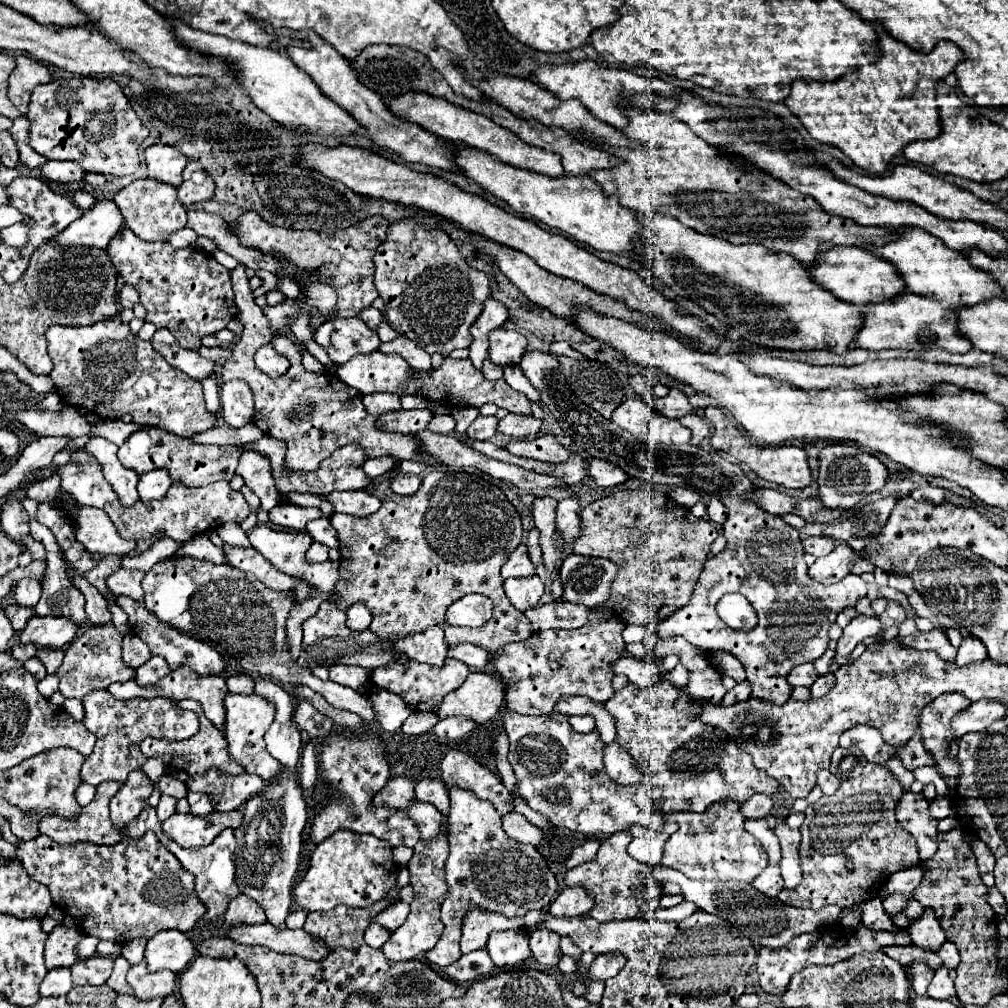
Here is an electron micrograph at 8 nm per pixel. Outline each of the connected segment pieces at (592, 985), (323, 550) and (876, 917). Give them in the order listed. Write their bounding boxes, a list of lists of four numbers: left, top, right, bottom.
[[585,974,603,1004],[305,542,329,562],[859,898,897,932]]

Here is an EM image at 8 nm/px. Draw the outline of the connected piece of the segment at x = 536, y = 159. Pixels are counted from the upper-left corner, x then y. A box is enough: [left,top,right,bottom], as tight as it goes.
[389,92,565,178]

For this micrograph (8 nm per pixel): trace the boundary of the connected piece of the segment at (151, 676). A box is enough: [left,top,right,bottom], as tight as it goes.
[135,656,171,686]

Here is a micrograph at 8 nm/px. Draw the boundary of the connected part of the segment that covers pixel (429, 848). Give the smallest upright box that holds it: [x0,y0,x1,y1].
[381,832,447,960]

